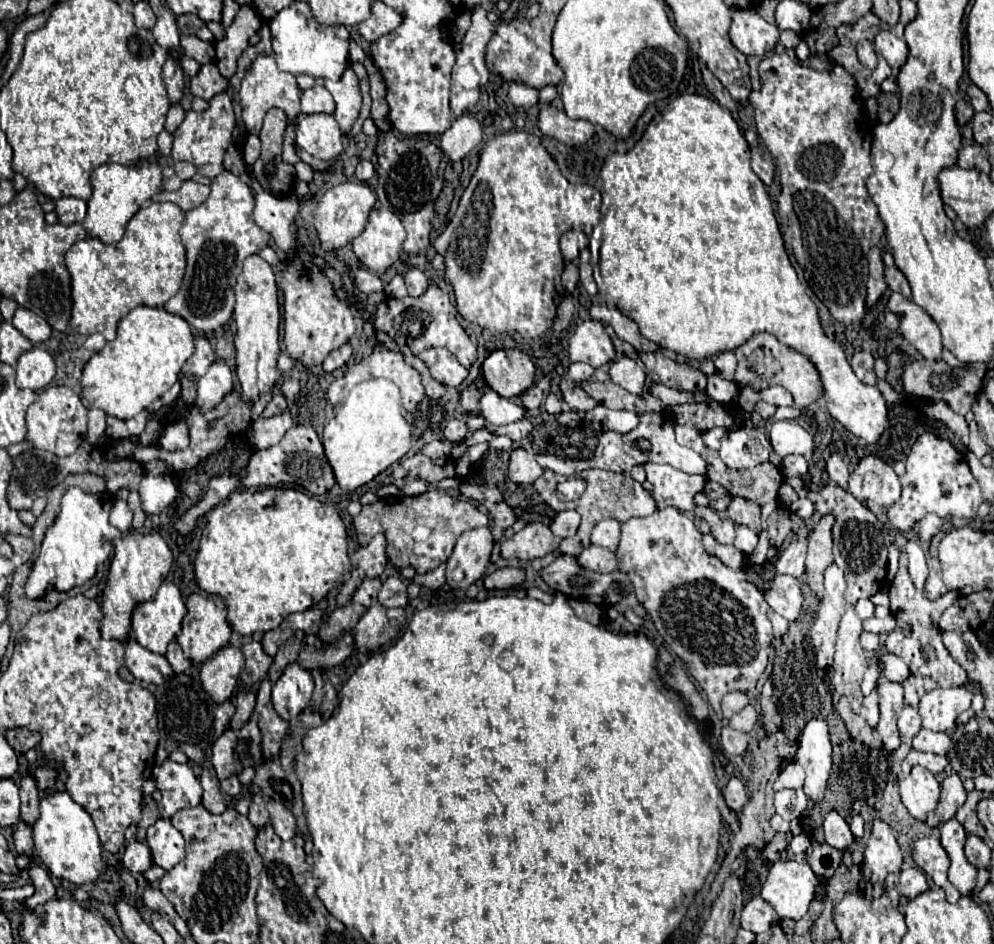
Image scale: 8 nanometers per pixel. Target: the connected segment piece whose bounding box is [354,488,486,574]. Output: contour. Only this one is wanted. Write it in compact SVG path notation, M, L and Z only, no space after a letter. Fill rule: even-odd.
M428 490L420 496L386 496L374 504L362 508L354 518L354 528L360 546L366 546L370 538L378 532L386 534L388 558L396 568L412 566L418 574L434 570L438 564L446 562L458 536L466 530L486 526L486 514L466 500L456 500L440 490Z

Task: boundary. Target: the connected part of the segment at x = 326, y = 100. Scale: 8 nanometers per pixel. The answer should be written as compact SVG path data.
M318 80L318 84L310 90L304 90L302 96L302 114L332 114L334 112L334 100L330 96L330 92L322 86L322 80Z

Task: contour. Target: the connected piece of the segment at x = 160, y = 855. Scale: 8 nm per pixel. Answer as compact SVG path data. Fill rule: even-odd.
M164 818L156 820L156 824L148 828L146 844L152 850L154 864L162 866L164 870L174 868L184 858L184 838L170 824L170 820L164 820Z

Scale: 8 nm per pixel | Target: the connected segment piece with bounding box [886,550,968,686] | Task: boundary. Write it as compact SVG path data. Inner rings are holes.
M902 550L900 554L900 566L898 566L898 572L890 584L890 610L892 614L896 616L896 620L904 626L910 626L910 634L904 638L904 642L896 642L896 644L886 644L888 650L892 654L898 654L910 668L912 674L922 674L922 676L930 676L938 682L938 686L964 686L968 676L964 672L964 668L960 664L956 664L952 660L952 656L948 654L948 650L944 648L942 644L942 630L938 628L938 618L940 614L952 606L958 598L960 598L960 592L946 592L944 596L940 596L938 600L928 600L926 596L918 594L914 590L914 584L908 576L908 570L906 570L906 564L908 564L908 558L906 558L906 552Z

